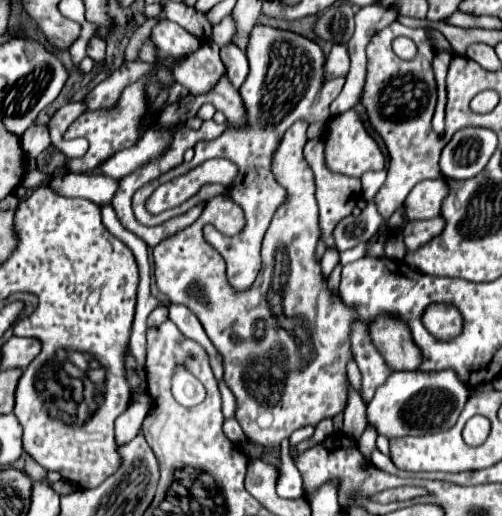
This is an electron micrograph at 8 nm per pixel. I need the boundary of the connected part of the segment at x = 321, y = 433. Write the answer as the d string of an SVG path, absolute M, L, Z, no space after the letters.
M332 419L322 420L315 428L314 435L306 441L301 442L297 445L299 453L303 453L305 450L312 448L313 446L324 441L328 436L334 434L335 428Z

